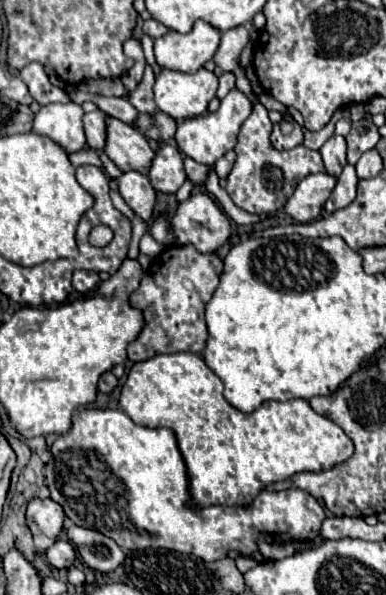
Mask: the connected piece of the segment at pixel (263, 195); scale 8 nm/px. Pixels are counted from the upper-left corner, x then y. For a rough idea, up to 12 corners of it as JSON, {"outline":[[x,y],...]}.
{"outline":[[261,103],[237,135],[225,191],[251,215],[279,217],[319,151],[277,151]]}

